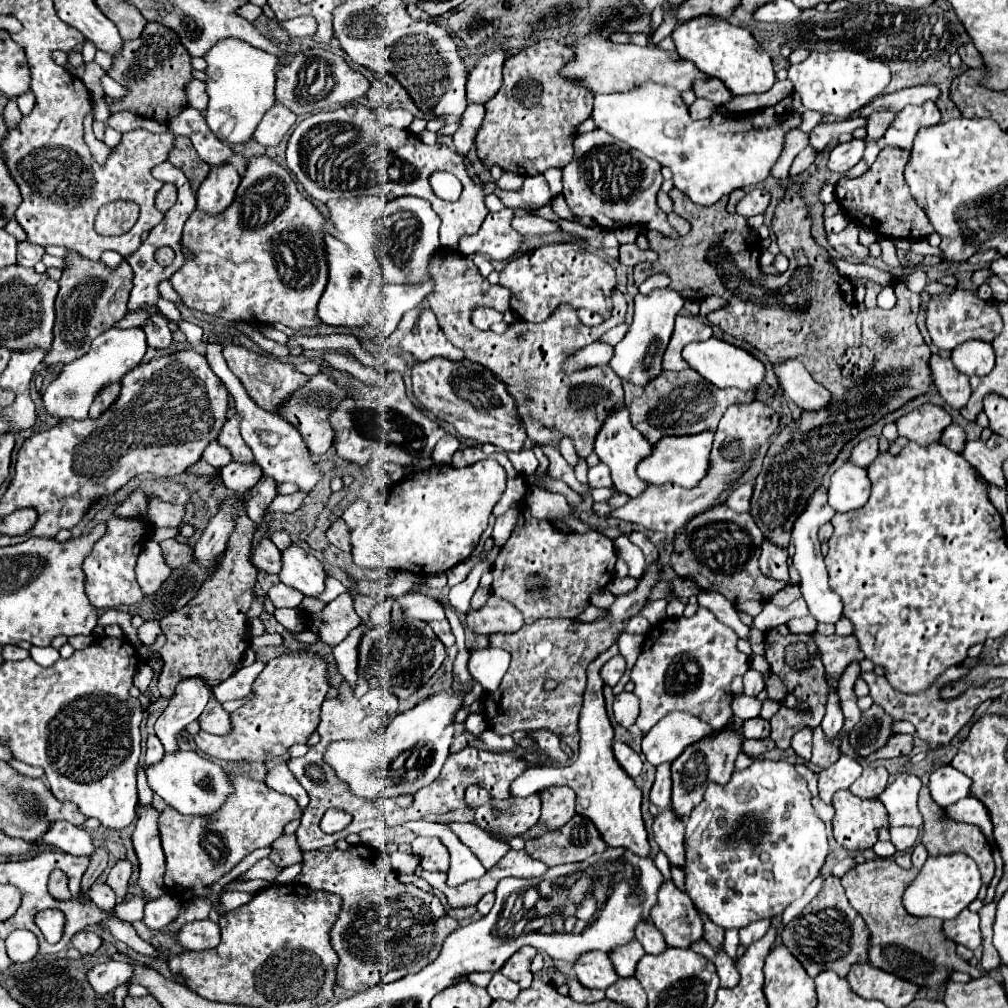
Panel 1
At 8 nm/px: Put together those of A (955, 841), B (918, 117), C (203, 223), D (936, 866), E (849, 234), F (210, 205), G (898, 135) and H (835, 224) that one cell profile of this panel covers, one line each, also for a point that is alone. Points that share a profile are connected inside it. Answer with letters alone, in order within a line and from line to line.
A
B G
C
D
E
F
H

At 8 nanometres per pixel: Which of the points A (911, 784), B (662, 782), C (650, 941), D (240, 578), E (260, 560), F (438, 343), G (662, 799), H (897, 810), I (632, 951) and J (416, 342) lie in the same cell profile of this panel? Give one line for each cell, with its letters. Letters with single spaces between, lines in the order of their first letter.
A H
B G
C
D
E
F J
I

